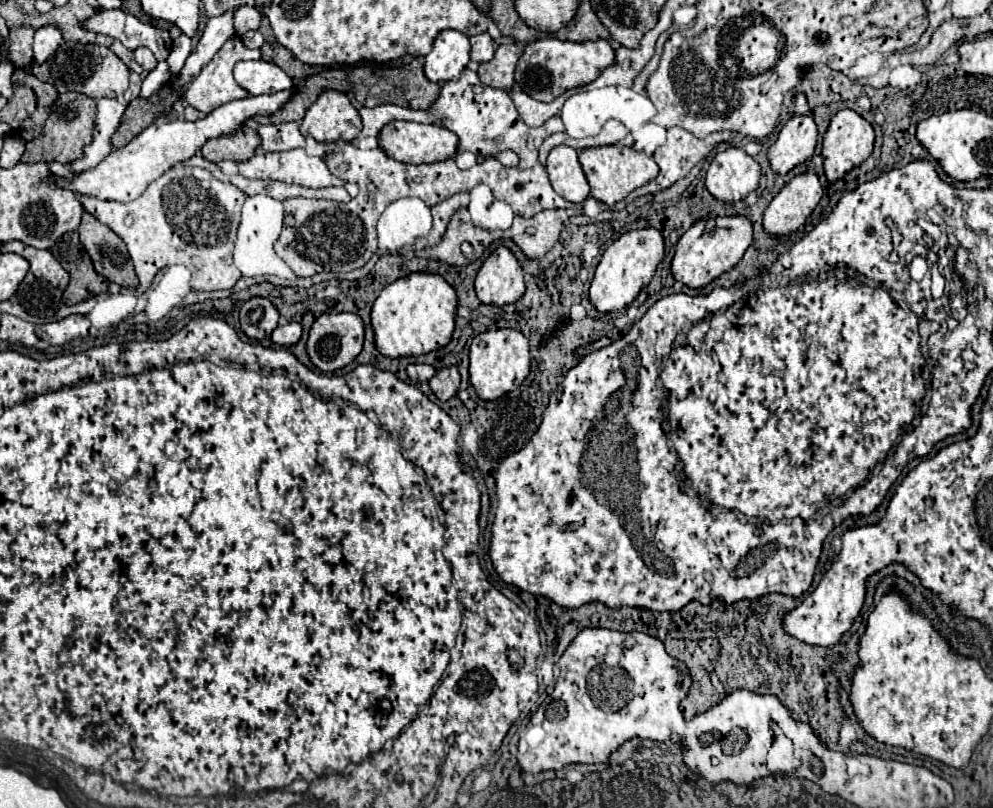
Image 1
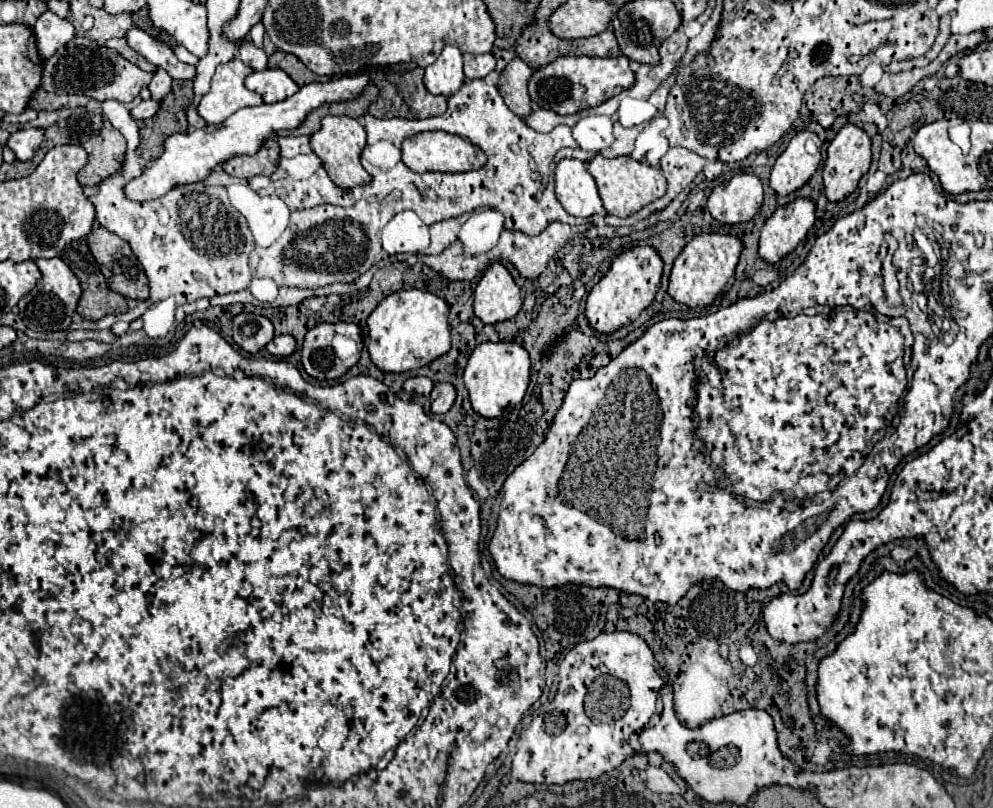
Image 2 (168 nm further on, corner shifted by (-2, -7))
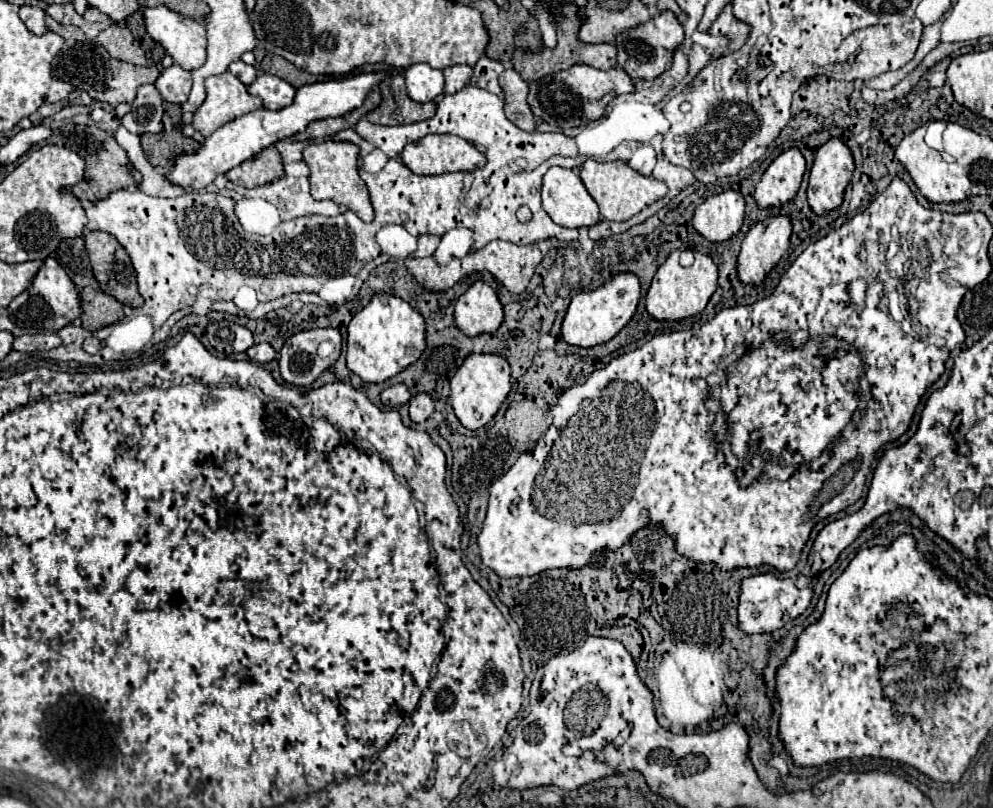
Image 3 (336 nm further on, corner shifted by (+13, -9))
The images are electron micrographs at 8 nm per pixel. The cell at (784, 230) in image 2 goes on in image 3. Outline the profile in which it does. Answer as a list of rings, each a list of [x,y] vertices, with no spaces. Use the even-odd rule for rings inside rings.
[[[785,215],[771,217],[749,229],[737,259],[737,277],[745,285],[759,285],[789,249],[791,221]]]

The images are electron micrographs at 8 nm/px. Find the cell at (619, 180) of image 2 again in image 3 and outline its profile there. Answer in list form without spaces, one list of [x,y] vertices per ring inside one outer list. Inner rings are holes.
[[[587,159],[579,171],[583,185],[587,187],[589,195],[597,201],[601,217],[609,221],[627,221],[629,217],[637,215],[651,203],[659,201],[661,197],[667,195],[665,183],[645,177],[637,171],[633,171],[625,161],[611,161],[611,163],[599,163],[595,159]]]

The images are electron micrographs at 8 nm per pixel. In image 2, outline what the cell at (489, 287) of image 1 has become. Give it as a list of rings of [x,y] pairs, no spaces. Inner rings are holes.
[[[500,261],[492,263],[474,291],[476,317],[484,323],[500,323],[514,317],[520,307],[522,297],[514,277]]]

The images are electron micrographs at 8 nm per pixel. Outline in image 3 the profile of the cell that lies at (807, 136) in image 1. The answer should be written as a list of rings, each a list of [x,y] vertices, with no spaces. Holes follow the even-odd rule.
[[[799,149],[781,153],[763,173],[755,189],[755,201],[761,209],[781,207],[789,203],[801,187],[805,173],[805,159]]]

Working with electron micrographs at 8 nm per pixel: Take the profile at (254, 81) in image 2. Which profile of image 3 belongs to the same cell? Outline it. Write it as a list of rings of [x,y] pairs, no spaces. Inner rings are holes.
[[[269,73],[259,75],[247,87],[247,91],[251,95],[261,97],[265,101],[265,109],[271,109],[271,111],[279,111],[279,109],[291,105],[293,99],[295,99],[295,93],[297,93],[297,89],[291,83],[283,81],[281,77],[269,75]]]

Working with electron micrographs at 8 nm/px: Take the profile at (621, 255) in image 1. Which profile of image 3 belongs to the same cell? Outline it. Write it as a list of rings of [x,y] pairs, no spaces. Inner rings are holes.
[[[633,273],[613,275],[605,285],[601,285],[591,293],[577,293],[569,303],[567,315],[563,317],[561,325],[563,341],[573,347],[585,347],[585,349],[611,341],[633,317],[639,297],[641,297],[641,285]]]

